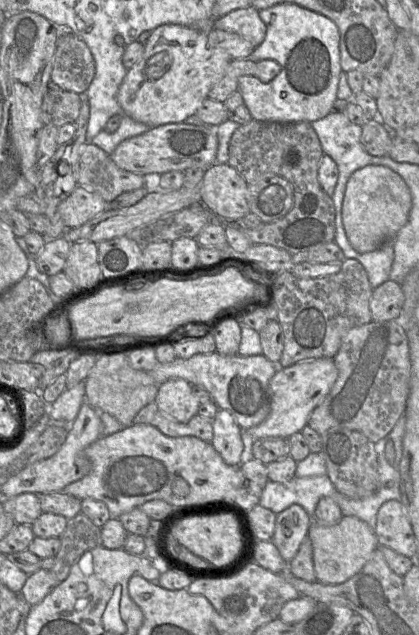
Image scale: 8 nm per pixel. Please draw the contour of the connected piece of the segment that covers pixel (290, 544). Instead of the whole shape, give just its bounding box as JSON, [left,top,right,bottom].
[272,504,313,563]

